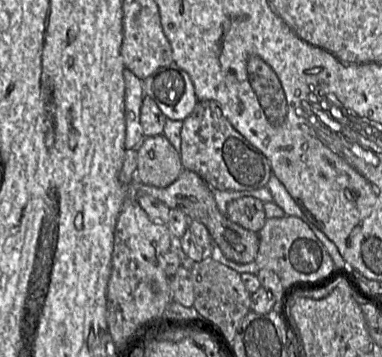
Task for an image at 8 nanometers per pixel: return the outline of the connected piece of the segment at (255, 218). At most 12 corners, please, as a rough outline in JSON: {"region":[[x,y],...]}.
{"region":[[229,202],[226,217],[256,233],[266,221],[263,202]]}

